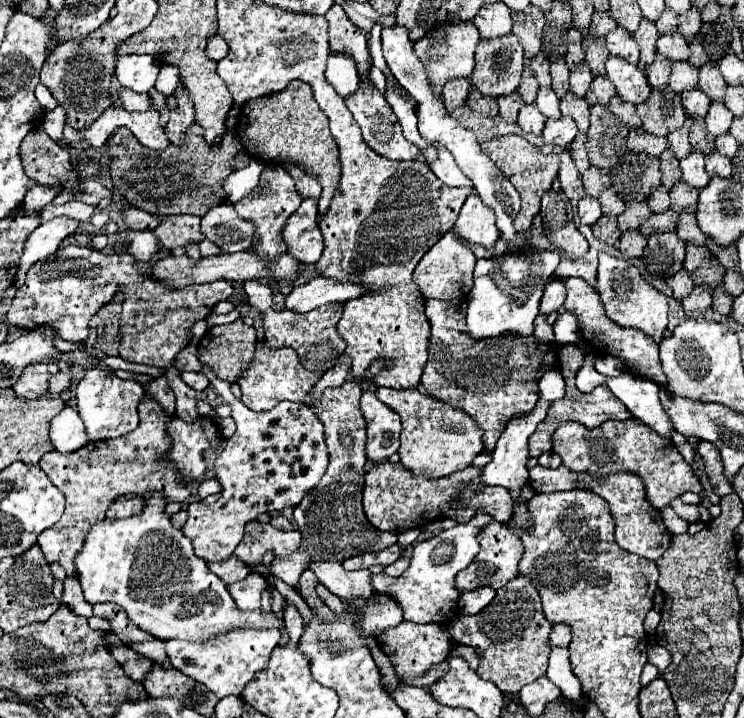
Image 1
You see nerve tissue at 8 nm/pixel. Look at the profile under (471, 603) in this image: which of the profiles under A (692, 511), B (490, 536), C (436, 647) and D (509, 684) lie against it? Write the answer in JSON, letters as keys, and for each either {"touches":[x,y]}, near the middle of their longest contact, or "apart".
{"A":"apart","B":{"touches":[479,588]},"C":"apart","D":{"touches":[482,608]}}

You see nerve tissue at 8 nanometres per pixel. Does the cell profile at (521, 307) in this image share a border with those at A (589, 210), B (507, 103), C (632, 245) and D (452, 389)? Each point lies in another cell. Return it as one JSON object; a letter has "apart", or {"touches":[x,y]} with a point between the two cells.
{"A":"apart","B":"apart","C":"apart","D":{"touches":[489,336]}}

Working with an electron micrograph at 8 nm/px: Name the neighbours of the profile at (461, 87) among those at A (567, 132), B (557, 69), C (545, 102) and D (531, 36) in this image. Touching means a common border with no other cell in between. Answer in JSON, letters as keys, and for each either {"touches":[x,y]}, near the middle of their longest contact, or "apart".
{"A":"apart","B":"apart","C":"apart","D":"apart"}

